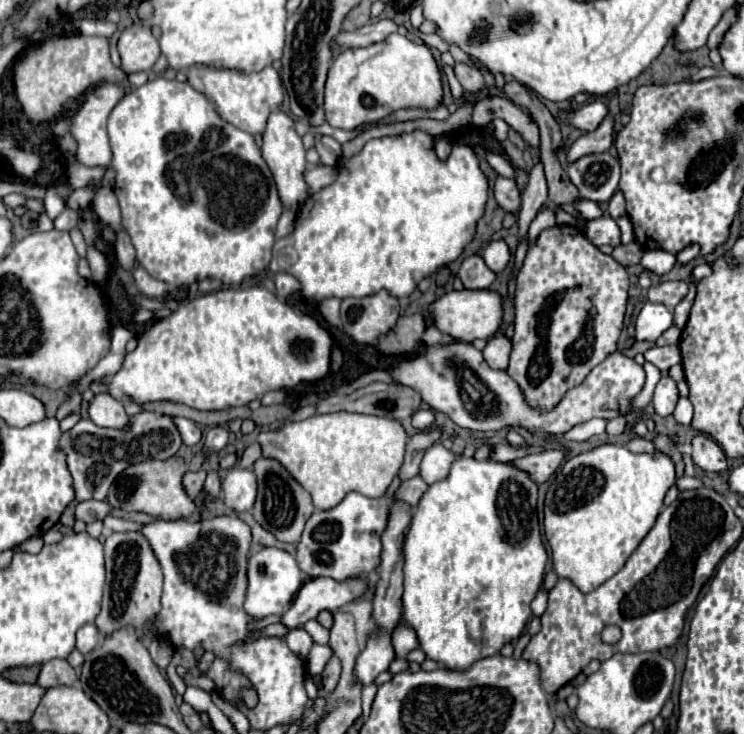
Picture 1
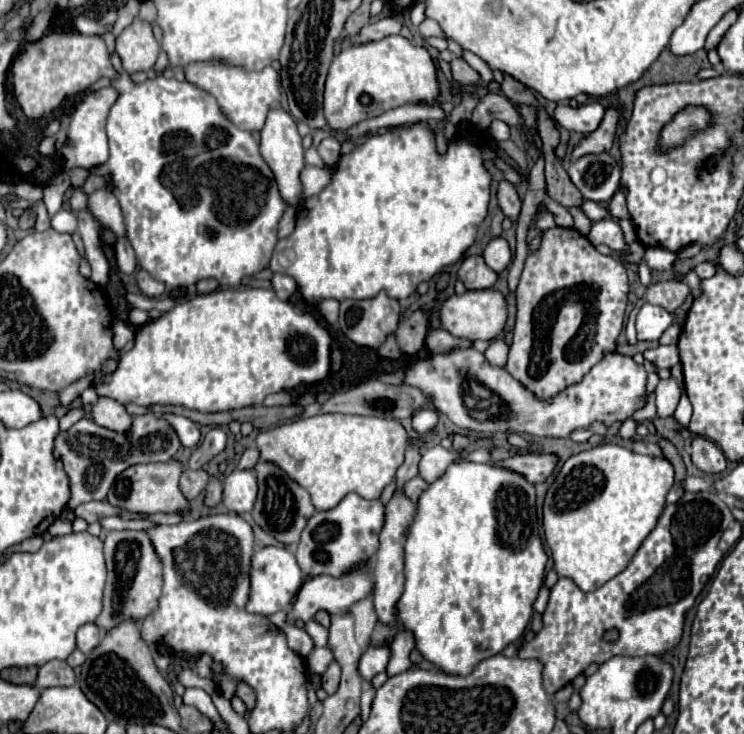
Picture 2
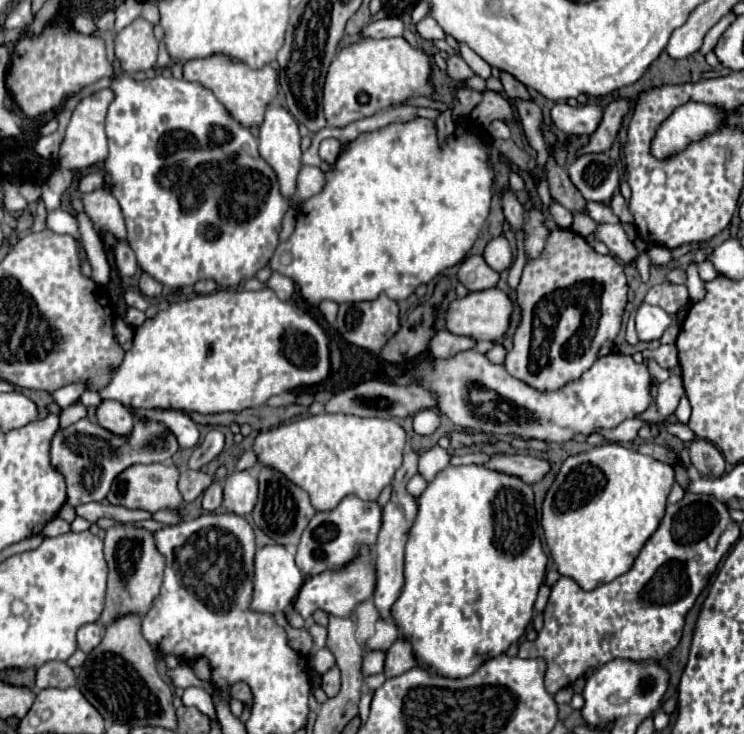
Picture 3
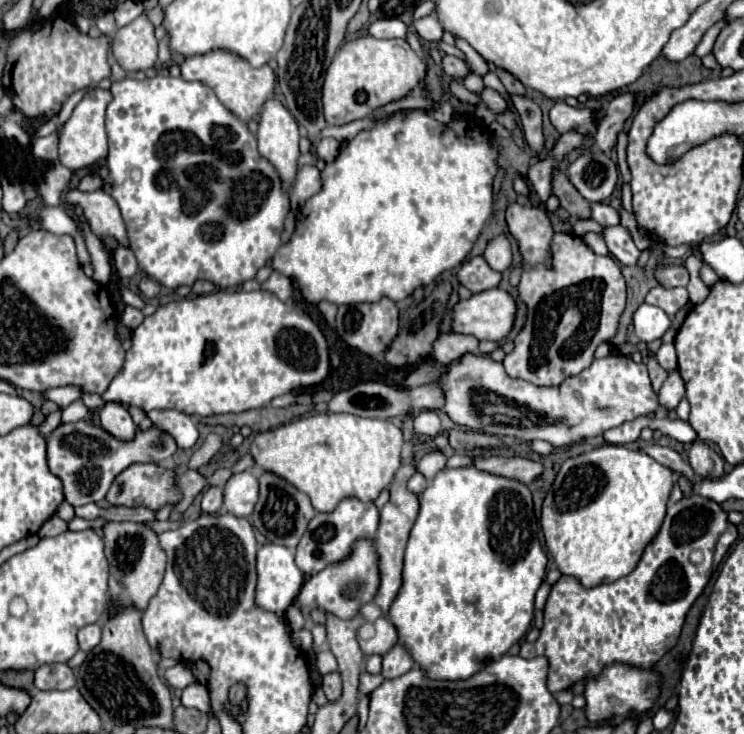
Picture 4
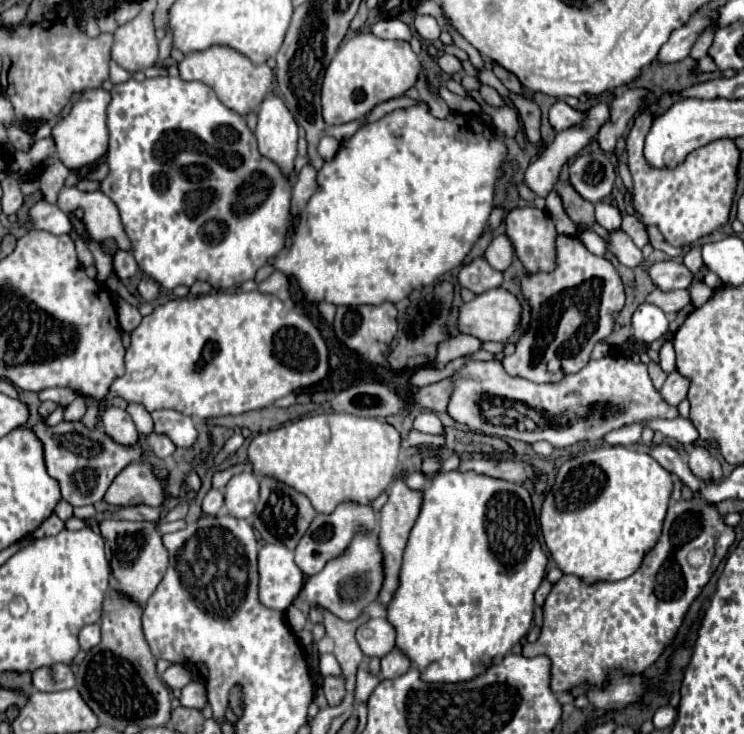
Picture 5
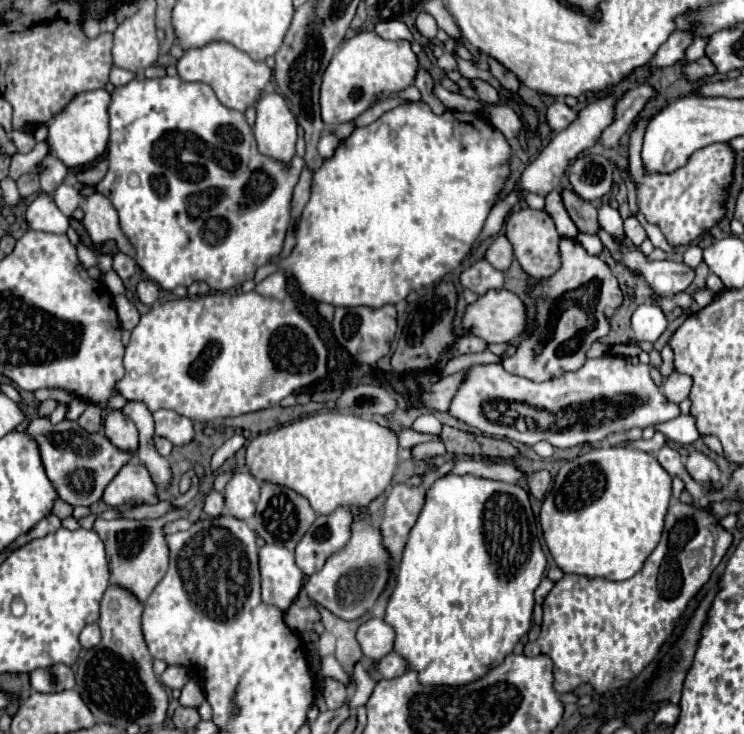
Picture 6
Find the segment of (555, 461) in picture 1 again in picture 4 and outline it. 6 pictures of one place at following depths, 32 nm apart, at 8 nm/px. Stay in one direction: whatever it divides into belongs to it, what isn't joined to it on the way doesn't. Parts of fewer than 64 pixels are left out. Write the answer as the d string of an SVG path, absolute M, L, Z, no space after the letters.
M488 456L488 458L478 458L474 460L474 466L498 476L514 478L524 484L530 484L538 478L542 478L544 466L536 460L522 458L522 456Z

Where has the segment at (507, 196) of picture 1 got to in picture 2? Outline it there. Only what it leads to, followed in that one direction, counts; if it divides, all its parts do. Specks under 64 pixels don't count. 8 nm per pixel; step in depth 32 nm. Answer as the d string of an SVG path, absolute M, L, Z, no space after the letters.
M502 180L498 184L496 196L498 196L498 204L504 210L504 214L516 220L520 216L520 198L518 198L518 192L516 192L514 184L508 182L508 180Z

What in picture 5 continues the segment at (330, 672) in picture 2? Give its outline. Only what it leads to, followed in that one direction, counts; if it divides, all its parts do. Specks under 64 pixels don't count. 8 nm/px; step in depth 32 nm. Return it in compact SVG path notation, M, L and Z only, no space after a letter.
M326 676L322 690L330 706L338 704L344 698L344 682L340 680L340 676Z

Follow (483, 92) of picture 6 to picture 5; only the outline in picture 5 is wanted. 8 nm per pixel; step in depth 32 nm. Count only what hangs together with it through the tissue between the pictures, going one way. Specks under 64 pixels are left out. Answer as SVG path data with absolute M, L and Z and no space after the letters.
M482 86L482 88L480 88L480 96L482 96L482 100L484 100L488 106L492 106L492 108L502 108L502 106L504 106L504 100L500 98L500 94L498 94L494 88L490 88L490 86Z

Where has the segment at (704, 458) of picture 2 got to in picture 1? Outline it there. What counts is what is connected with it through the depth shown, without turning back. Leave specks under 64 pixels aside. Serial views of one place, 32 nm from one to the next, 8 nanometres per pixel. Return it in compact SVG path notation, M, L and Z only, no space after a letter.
M696 434L692 438L692 460L706 472L722 472L728 468L724 450L706 434Z

